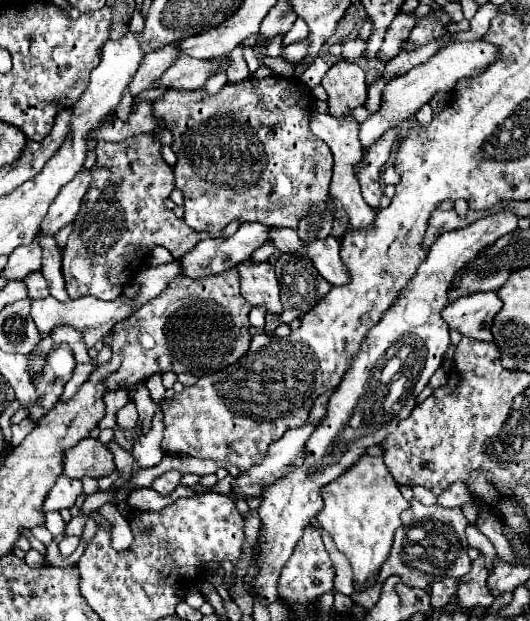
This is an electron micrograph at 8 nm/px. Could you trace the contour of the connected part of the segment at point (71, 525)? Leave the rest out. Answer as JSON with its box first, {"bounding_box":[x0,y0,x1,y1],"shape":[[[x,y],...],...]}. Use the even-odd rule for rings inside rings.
{"bounding_box":[64,514,87,537],"shape":[[[84,514],[73,517],[73,519],[71,519],[70,522],[66,525],[64,534],[80,537],[83,532],[86,520],[87,517]]]}

